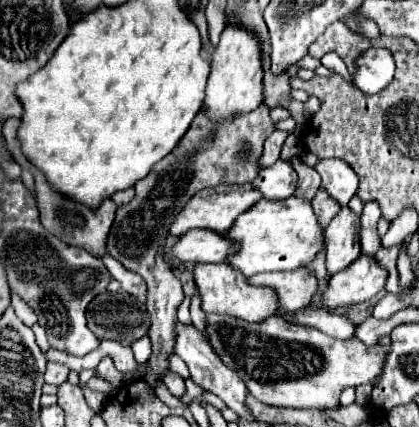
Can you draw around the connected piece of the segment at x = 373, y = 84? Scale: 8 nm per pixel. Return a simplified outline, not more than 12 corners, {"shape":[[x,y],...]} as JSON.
{"shape":[[370,47],[357,59],[354,85],[380,93],[395,74],[392,54]]}

